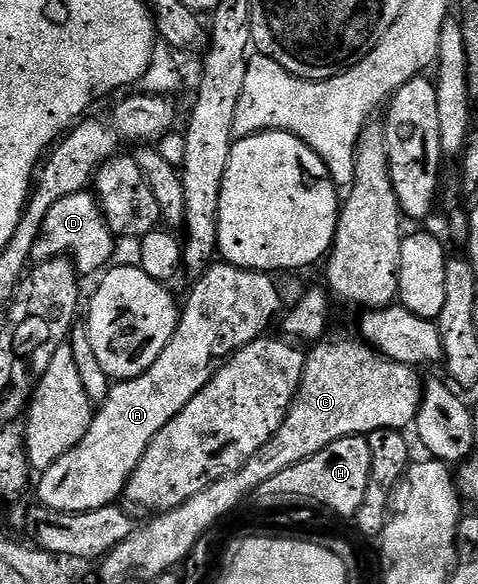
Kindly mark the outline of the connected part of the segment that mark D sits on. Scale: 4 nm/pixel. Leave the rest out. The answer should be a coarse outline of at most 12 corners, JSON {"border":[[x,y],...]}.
{"border":[[96,196],[59,199],[32,260],[68,255],[78,274],[112,262],[115,234]]}

